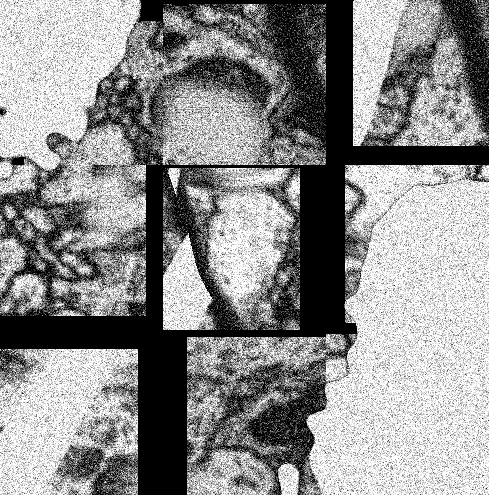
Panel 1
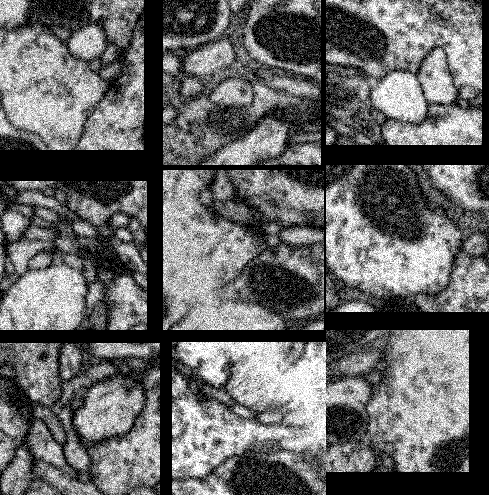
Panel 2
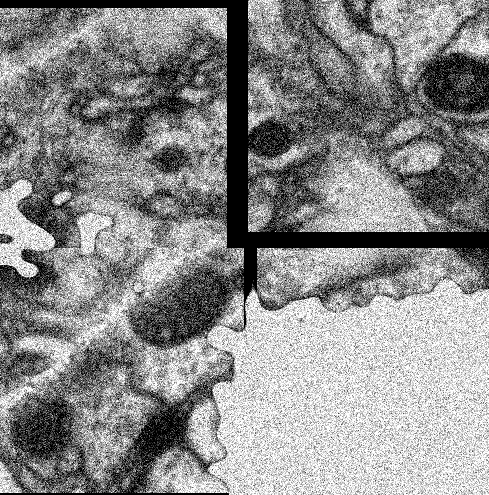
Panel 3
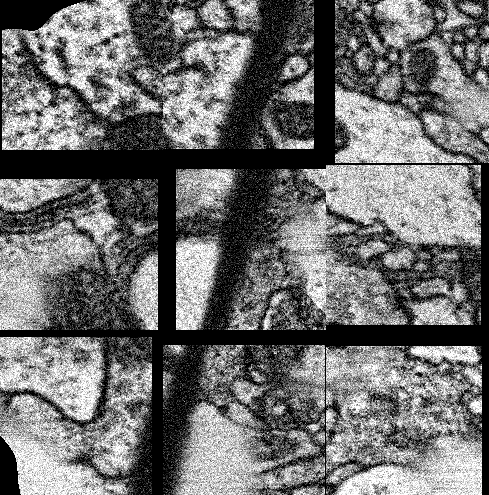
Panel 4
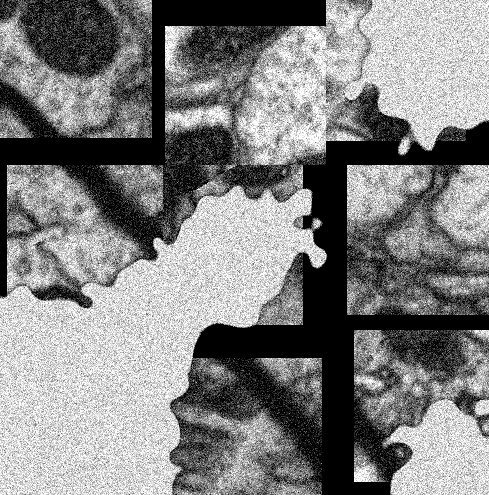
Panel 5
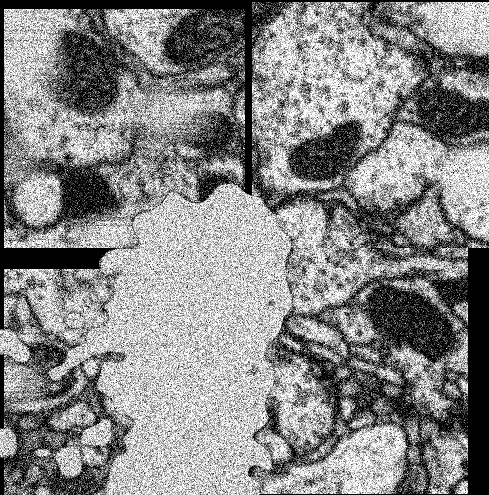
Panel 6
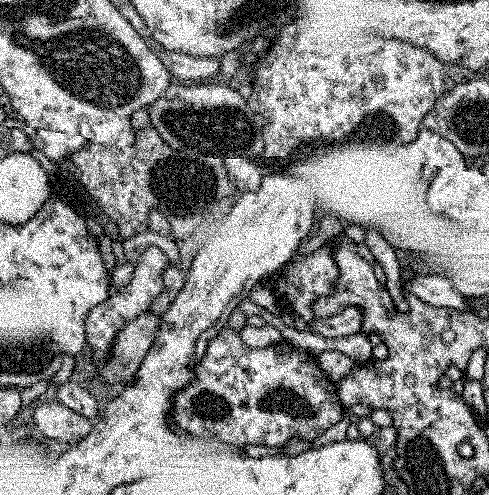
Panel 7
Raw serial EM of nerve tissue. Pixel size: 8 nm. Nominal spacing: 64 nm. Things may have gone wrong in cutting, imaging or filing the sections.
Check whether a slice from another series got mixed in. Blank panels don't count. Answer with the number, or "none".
4

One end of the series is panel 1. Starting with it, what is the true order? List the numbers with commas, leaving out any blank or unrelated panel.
1, 7, 3, 5, 6, 2

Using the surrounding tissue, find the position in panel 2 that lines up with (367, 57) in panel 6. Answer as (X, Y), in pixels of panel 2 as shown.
(200, 235)

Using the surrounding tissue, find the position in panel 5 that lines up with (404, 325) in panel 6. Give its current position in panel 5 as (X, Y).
(418, 349)

